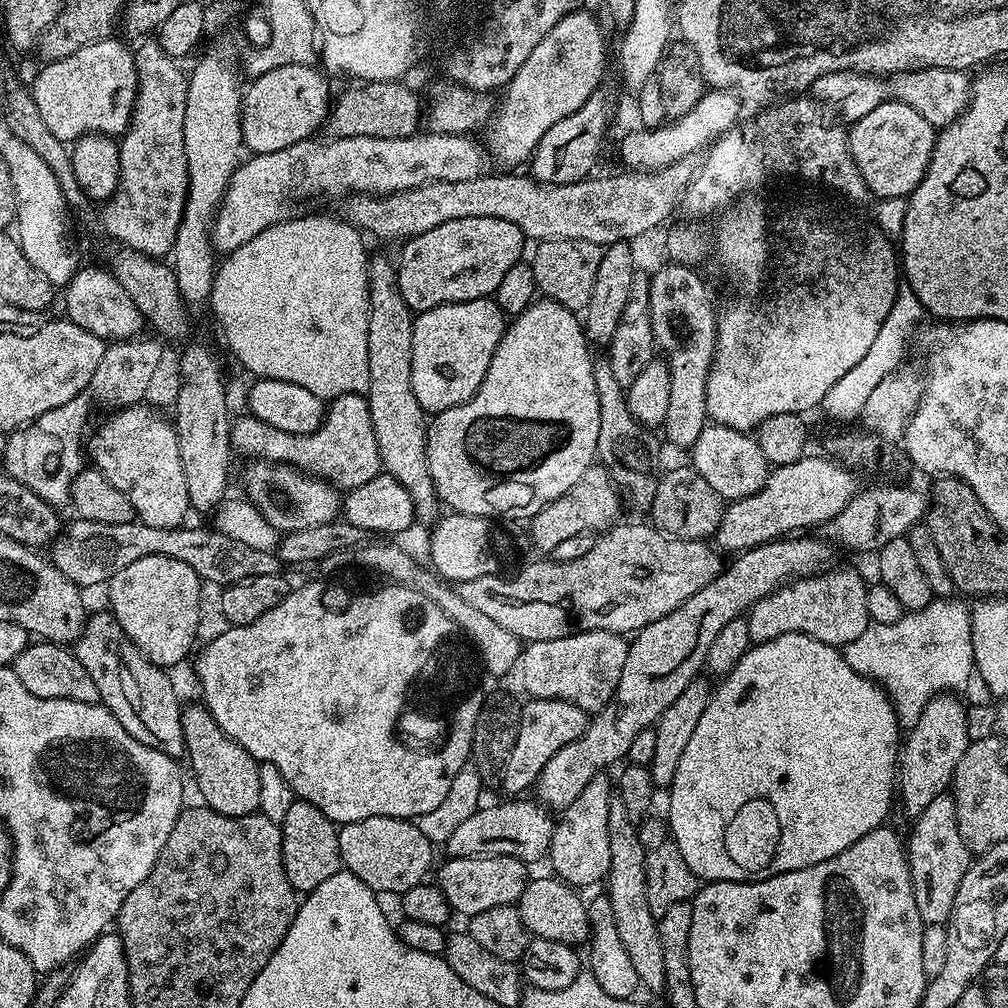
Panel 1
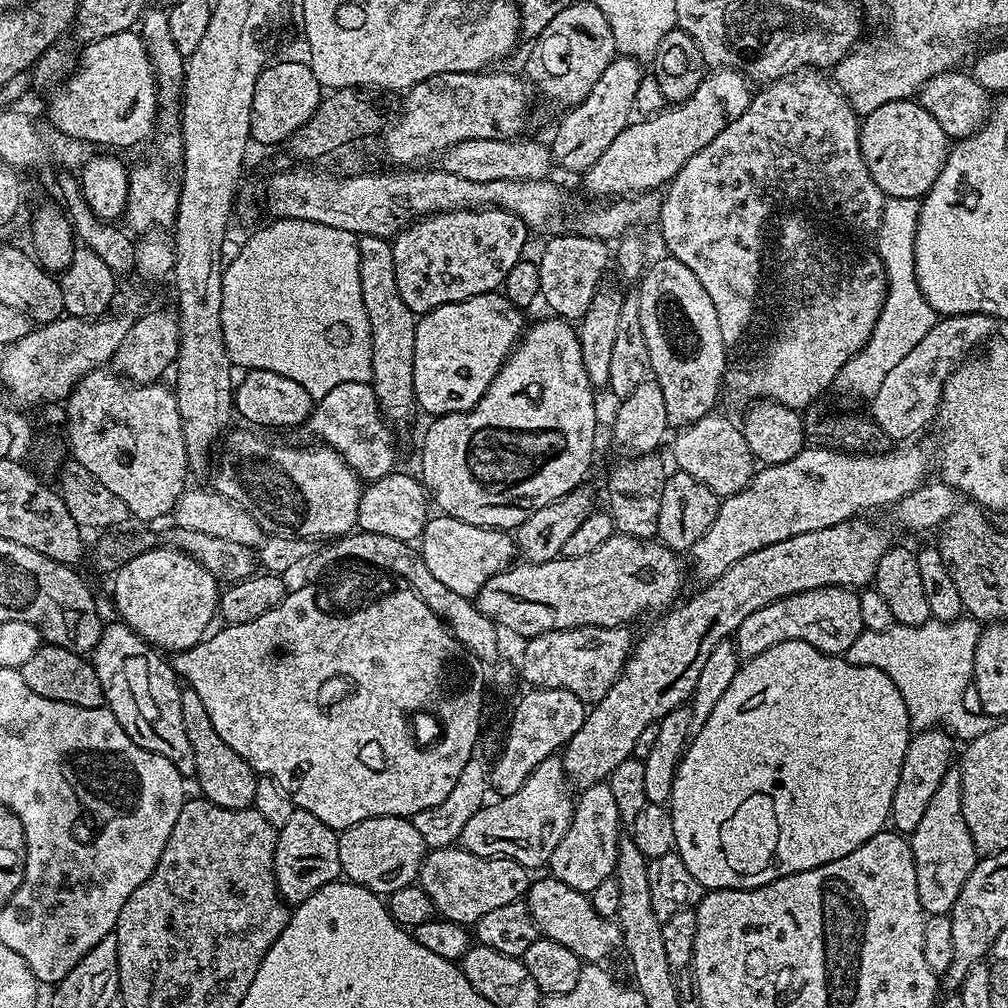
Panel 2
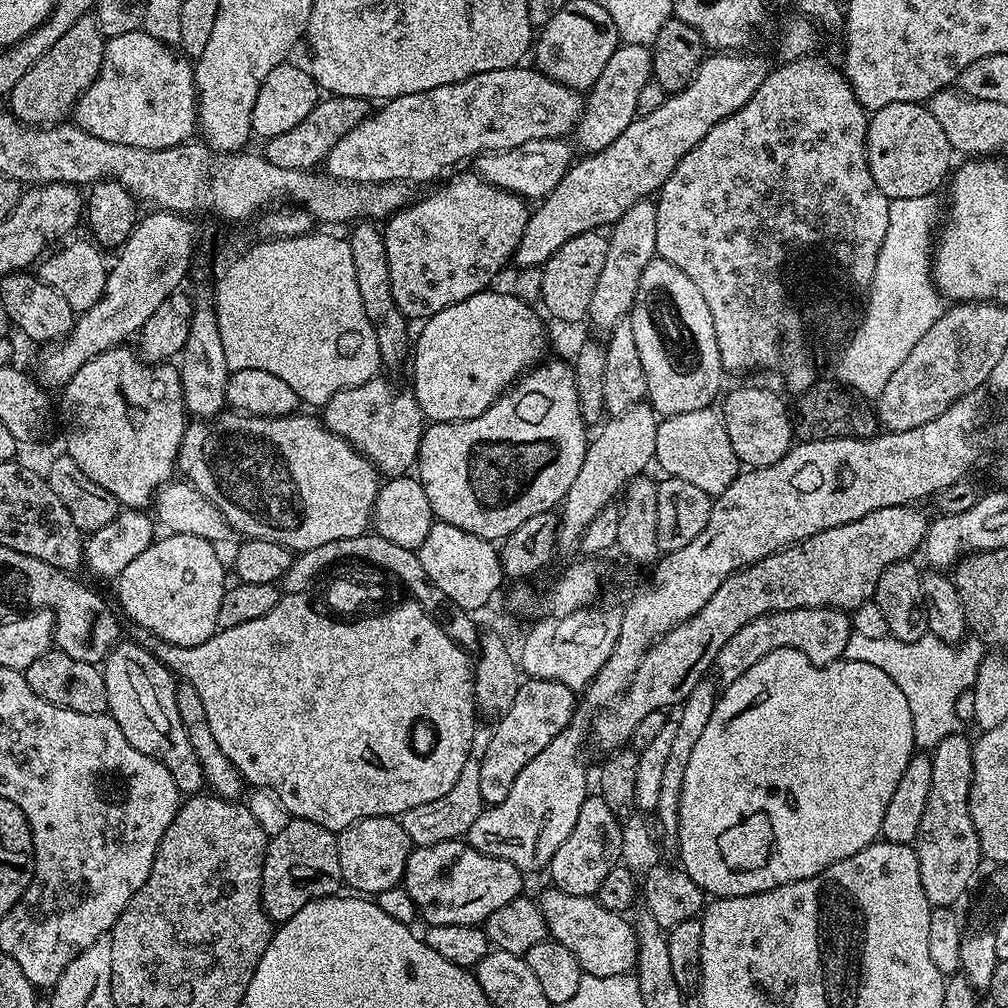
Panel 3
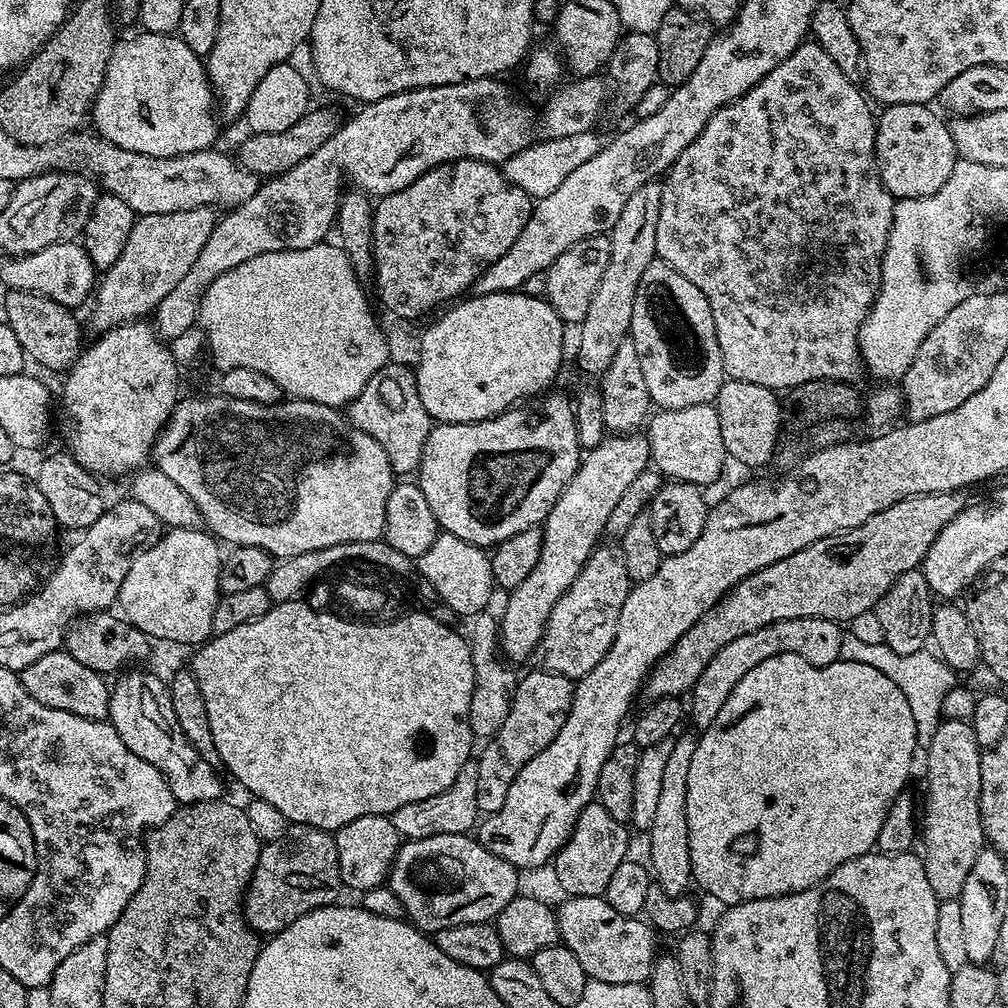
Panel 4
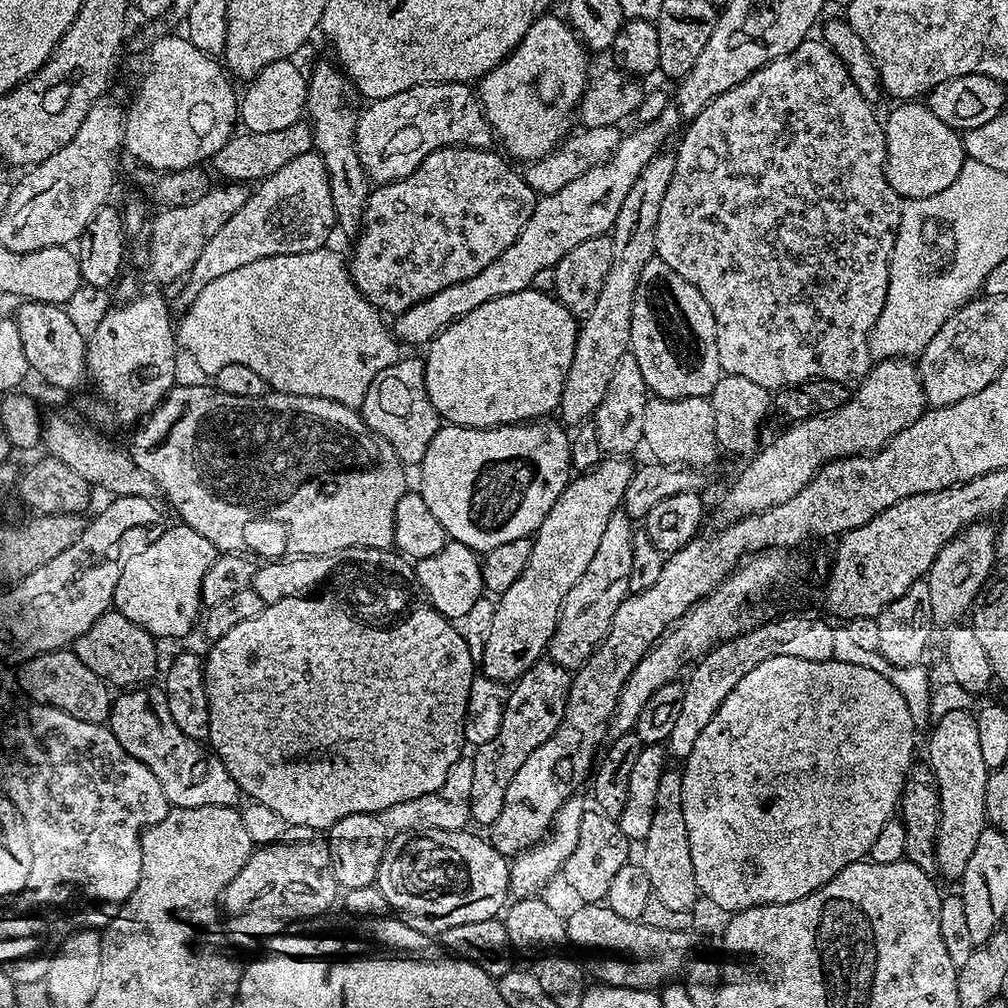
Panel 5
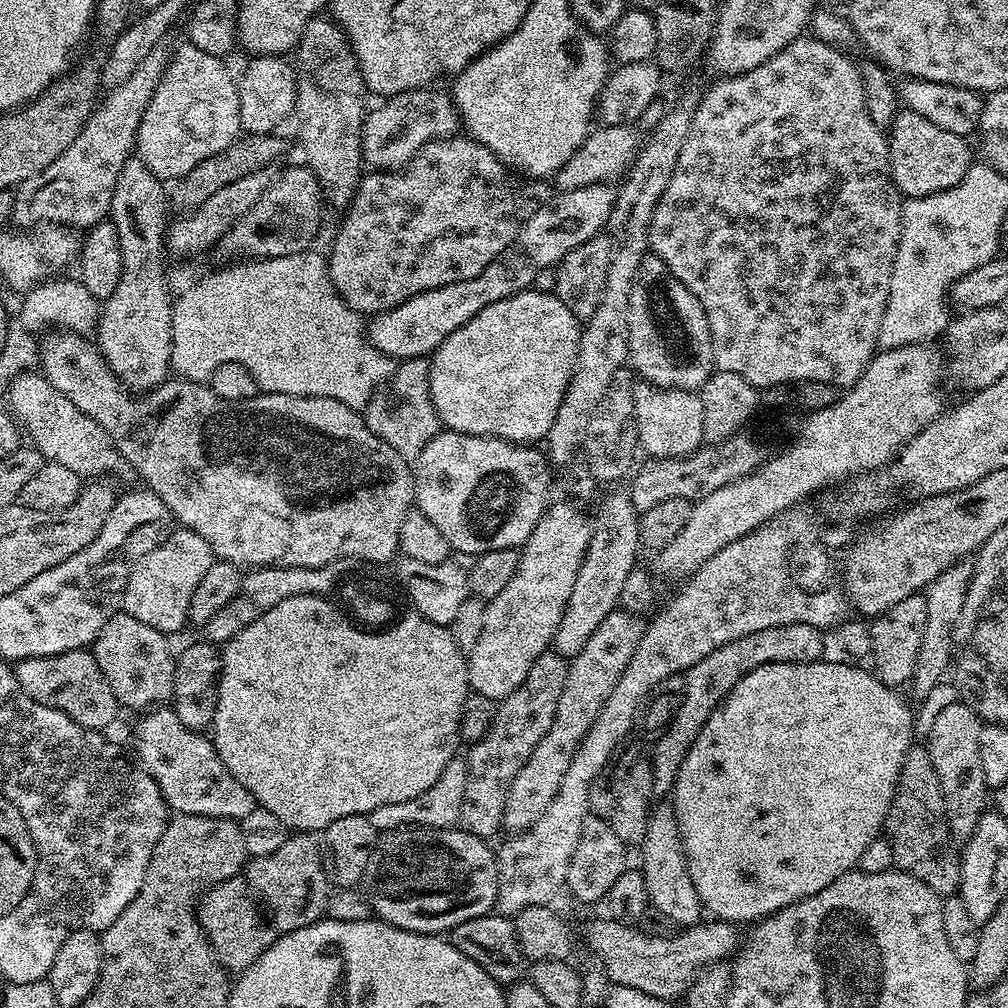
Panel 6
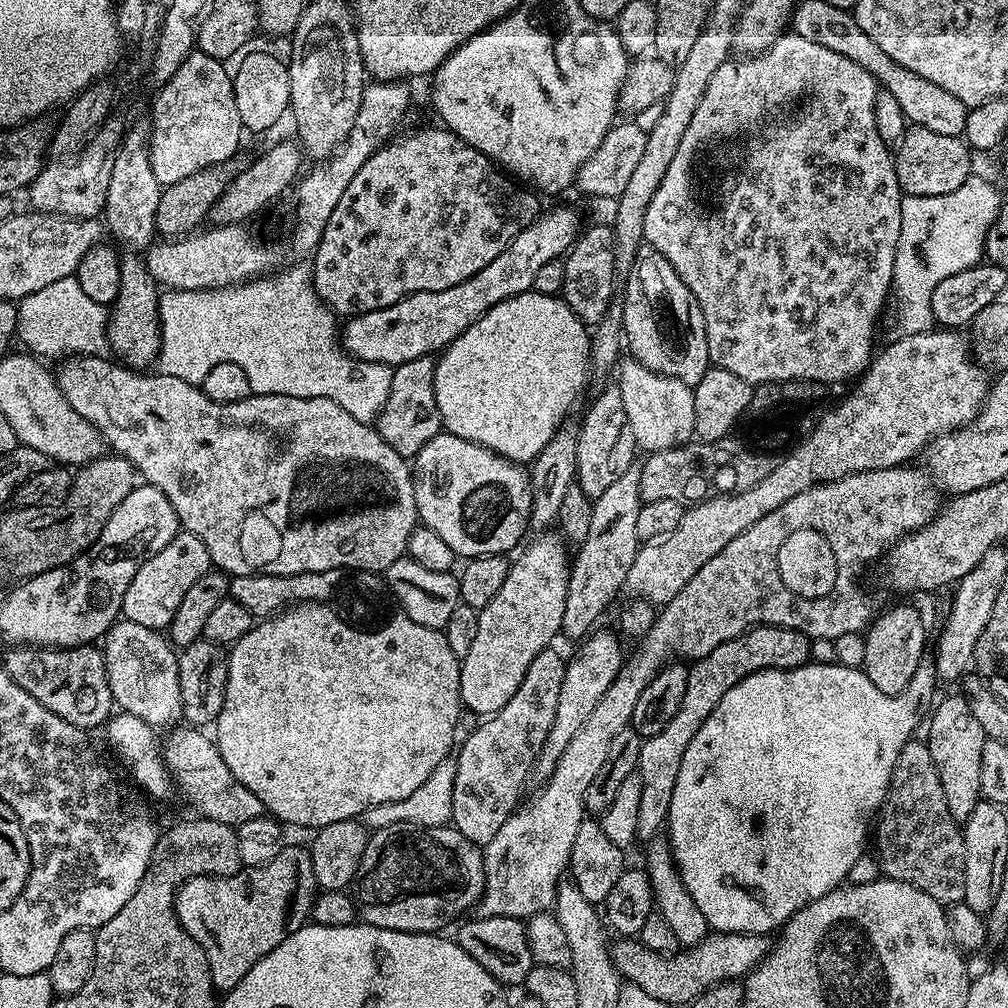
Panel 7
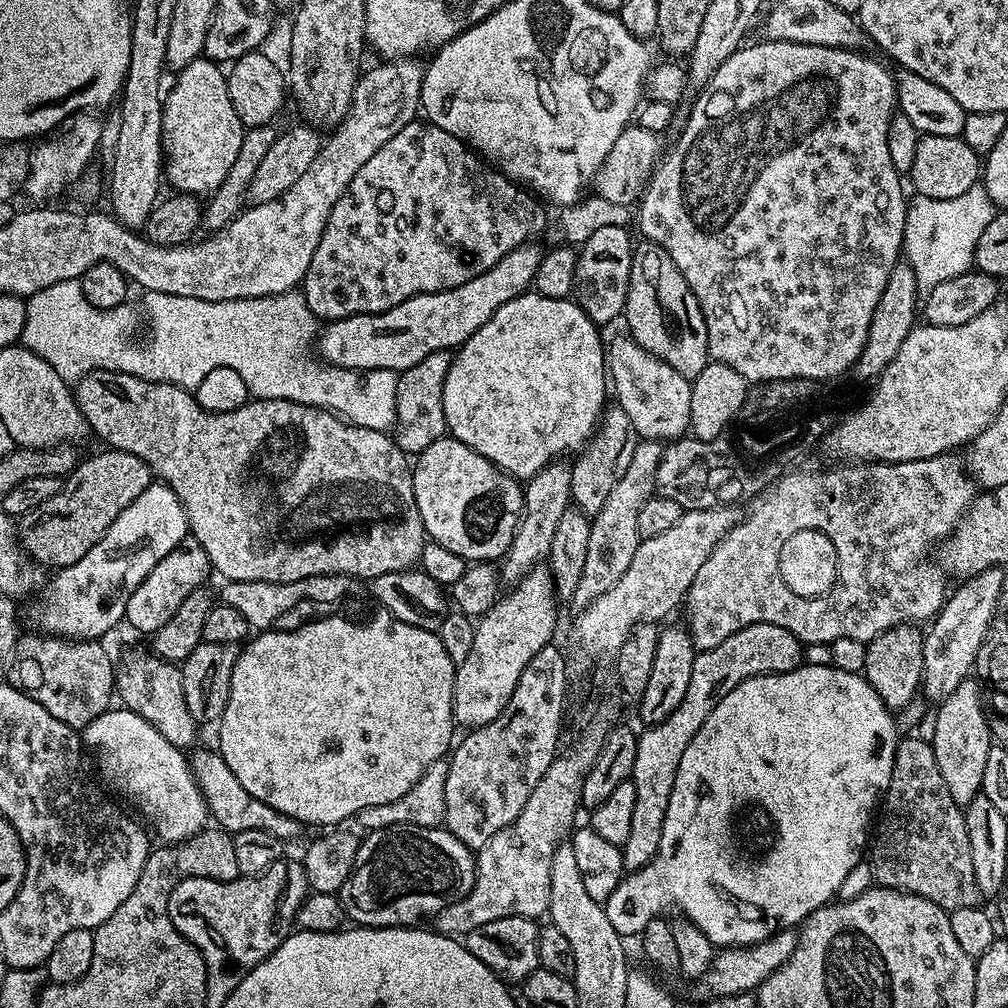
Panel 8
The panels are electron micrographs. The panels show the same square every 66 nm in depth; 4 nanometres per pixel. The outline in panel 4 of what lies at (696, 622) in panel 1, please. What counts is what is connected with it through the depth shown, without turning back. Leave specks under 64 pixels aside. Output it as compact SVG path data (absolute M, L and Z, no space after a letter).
M931 492L925 496L911 496L902 498L902 502L894 502L886 510L874 514L862 526L851 528L849 532L840 532L836 536L827 536L802 550L798 554L790 554L790 558L782 558L746 578L737 584L728 595L722 597L710 611L705 612L704 617L676 643L671 652L667 652L656 661L654 667L646 677L646 690L652 700L660 700L664 696L677 698L691 693L696 680L702 674L706 662L718 654L726 642L734 642L742 634L750 634L762 626L770 626L779 620L790 618L826 618L837 622L847 622L858 618L858 614L866 614L873 611L876 603L890 590L890 586L906 570L914 570L923 565L926 558L926 550L930 550L930 542L938 538L942 526L946 526L952 518L958 515L966 506L965 493L955 492Z

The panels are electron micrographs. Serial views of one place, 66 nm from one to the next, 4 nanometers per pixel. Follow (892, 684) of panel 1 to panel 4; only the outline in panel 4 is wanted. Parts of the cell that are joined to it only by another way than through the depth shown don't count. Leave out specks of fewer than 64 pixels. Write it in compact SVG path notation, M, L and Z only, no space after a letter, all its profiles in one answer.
M845 635L840 647L840 659L850 662L862 662L866 666L874 666L874 670L882 670L902 694L906 694L906 702L910 702L910 714L914 714L914 730L916 731L917 745L927 746L934 738L934 730L938 730L944 712L944 699L952 692L958 680L957 673L939 655L931 651L921 650L914 654L898 654L890 650L885 643L878 646L869 646L859 638Z

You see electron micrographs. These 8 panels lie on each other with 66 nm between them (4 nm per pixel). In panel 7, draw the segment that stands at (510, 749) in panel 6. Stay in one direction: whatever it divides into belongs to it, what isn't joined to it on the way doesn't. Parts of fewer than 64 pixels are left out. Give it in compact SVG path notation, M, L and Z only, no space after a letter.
M555 647L542 649L530 662L522 686L514 690L514 698L495 714L487 717L459 745L454 759L458 774L454 782L454 810L451 827L460 831L471 844L487 846L494 834L517 811L516 799L523 794L523 784L530 776L528 748L539 750L554 726L554 714L558 714L558 694L562 694L562 682L566 667L565 657L555 652Z

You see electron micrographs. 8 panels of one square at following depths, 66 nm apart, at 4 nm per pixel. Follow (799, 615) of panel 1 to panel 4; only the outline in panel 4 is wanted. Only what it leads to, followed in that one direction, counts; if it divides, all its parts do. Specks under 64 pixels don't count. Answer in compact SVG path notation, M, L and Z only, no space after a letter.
M811 616L779 620L750 634L742 634L734 638L734 642L726 642L726 646L722 646L718 654L714 654L710 662L706 662L690 693L693 726L696 730L708 728L710 722L714 722L718 710L722 710L722 702L730 698L734 686L738 686L738 682L742 682L742 678L746 678L746 674L750 674L750 670L758 666L758 662L766 662L766 658L774 658L778 654L798 654L806 658L806 662L821 668L840 659L840 647L844 638L845 633L837 621Z

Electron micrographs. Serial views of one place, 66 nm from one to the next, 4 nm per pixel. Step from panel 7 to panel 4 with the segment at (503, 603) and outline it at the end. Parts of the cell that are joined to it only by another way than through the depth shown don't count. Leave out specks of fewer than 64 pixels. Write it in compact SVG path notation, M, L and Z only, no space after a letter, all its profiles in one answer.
M612 434L598 446L587 449L583 453L574 478L570 478L570 482L562 490L558 502L554 502L550 514L544 519L542 525L544 541L534 570L530 570L526 582L522 582L507 593L508 601L504 604L504 613L499 613L499 651L505 661L524 660L527 656L529 659L535 653L558 598L562 598L562 594L567 592L568 587L575 582L578 574L584 568L584 563L596 551L602 540L604 526L610 518L611 512L614 511L614 506L618 506L622 494L626 494L630 482L634 482L634 478L638 478L638 474L642 474L649 467L651 455L648 438L644 434Z

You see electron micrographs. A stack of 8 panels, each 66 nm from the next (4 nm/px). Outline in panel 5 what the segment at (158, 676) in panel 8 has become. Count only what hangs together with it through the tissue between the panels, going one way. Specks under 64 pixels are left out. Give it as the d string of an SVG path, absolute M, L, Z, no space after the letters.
M109 610L98 618L98 622L94 622L94 626L90 626L86 634L82 634L74 641L74 651L78 658L82 658L82 662L86 662L86 666L90 666L90 670L94 670L94 674L98 674L98 678L112 686L117 684L120 690L135 690L152 682L147 680L152 680L156 676L156 644L157 637L142 630L142 626L130 622L130 618L126 618L118 611Z

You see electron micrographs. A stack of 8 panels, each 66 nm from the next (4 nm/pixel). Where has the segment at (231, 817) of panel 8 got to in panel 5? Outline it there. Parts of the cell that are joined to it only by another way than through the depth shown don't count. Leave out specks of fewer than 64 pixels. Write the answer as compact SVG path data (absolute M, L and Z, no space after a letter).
M141 686L115 697L110 713L110 727L122 750L138 758L138 762L152 771L171 807L236 808L241 803L242 793L230 778L224 763L216 757L215 752L206 750L201 741L191 740L189 736L182 734L182 730L178 730L178 726L174 726L174 717L170 714L170 706L166 706L163 691L159 687L151 688Z

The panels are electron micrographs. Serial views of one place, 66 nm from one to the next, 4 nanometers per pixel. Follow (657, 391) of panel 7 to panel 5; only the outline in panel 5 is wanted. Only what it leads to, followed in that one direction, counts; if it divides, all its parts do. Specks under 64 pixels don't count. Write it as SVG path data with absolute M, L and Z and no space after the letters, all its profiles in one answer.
M682 398L681 400L649 399L642 422L643 447L652 451L651 459L662 464L675 464L693 470L703 469L718 453L714 434L711 399Z

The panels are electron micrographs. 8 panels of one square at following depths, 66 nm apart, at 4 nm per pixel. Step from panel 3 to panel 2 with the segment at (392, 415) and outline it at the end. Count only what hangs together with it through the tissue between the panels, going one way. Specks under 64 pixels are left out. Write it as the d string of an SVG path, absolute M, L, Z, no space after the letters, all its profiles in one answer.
M342 382L342 386L334 386L330 394L315 401L310 417L311 424L313 434L320 439L317 441L334 446L361 481L371 482L388 476L397 467L396 440L391 432L393 429L389 421L380 414L371 383Z

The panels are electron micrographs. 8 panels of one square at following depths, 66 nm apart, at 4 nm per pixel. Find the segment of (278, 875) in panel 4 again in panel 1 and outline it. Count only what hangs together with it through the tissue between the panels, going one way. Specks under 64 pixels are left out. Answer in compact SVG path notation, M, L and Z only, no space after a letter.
M293 799L290 811L282 822L282 858L290 886L294 886L297 893L310 893L322 886L322 882L326 882L330 874L341 871L339 837L337 825L326 818L322 810L305 800Z

